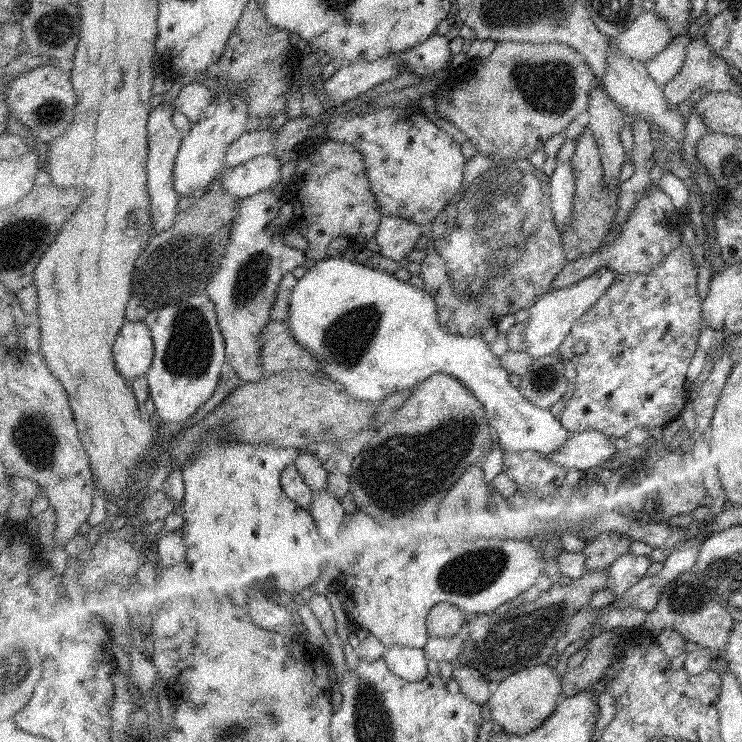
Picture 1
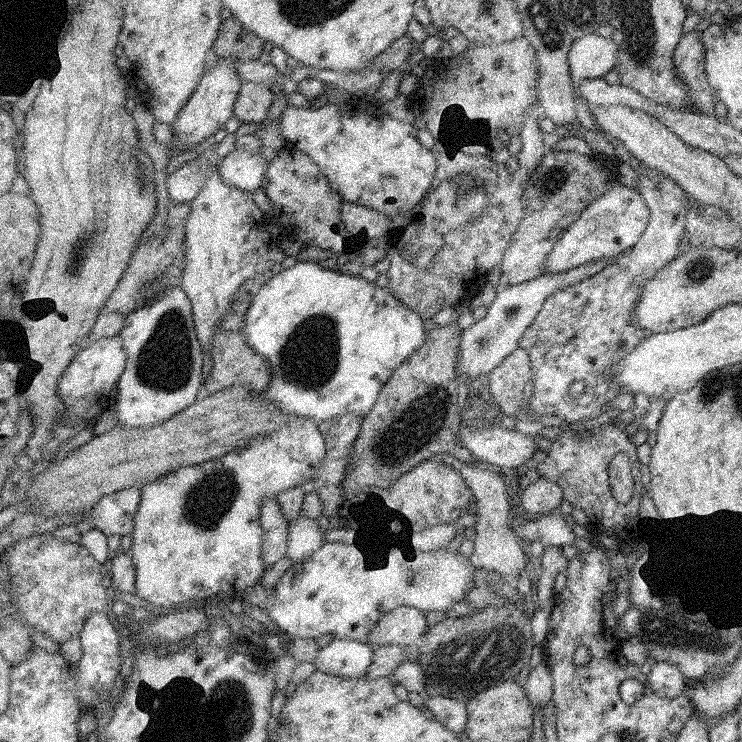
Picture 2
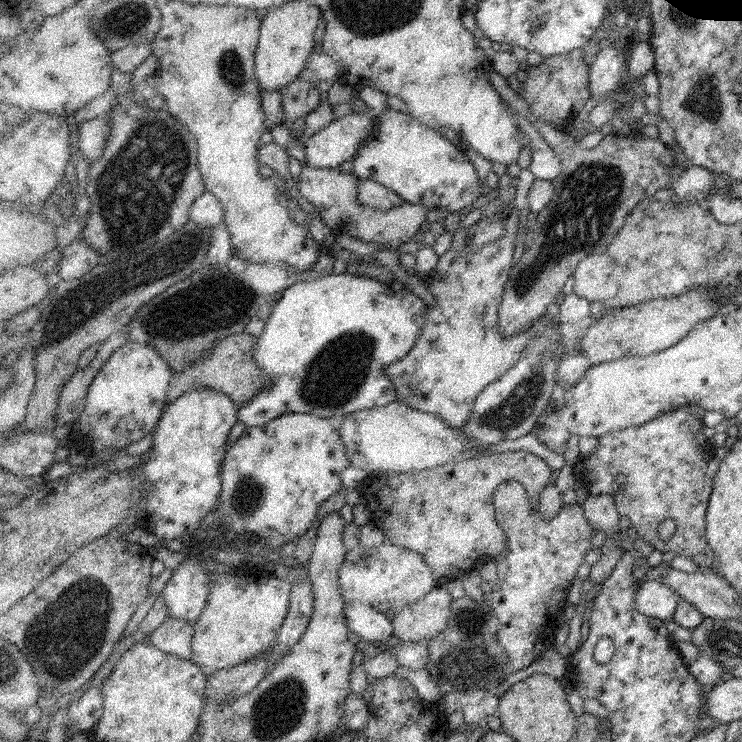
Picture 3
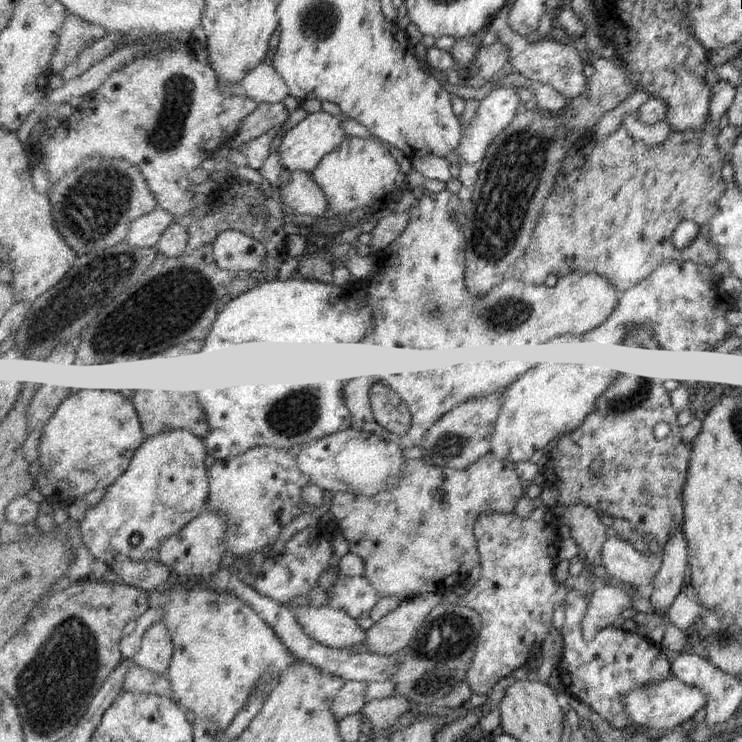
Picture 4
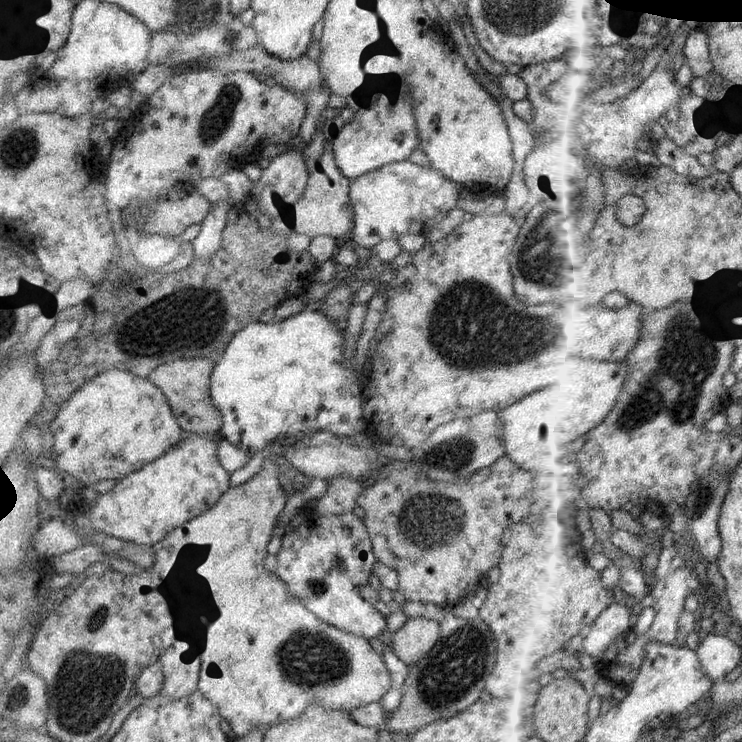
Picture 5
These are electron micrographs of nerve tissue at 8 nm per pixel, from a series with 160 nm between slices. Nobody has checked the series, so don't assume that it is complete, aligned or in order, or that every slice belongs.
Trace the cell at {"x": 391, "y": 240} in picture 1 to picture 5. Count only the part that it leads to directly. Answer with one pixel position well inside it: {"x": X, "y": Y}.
{"x": 326, "y": 209}

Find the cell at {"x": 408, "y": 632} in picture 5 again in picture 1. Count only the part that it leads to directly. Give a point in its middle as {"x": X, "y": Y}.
{"x": 446, "y": 620}

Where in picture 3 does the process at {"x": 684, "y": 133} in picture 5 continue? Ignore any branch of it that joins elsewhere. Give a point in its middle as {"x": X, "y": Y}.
{"x": 600, "y": 187}

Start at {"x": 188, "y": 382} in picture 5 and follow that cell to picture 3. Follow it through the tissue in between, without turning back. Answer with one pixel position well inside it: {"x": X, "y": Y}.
{"x": 232, "y": 368}

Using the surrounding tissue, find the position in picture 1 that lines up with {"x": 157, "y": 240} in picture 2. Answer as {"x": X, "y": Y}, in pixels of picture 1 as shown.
{"x": 170, "y": 239}

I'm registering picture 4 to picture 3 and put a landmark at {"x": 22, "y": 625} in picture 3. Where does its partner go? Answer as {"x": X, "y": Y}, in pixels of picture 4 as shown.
{"x": 7, "y": 670}

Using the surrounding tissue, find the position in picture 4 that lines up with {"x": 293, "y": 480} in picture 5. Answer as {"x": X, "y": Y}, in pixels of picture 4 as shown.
{"x": 266, "y": 481}

